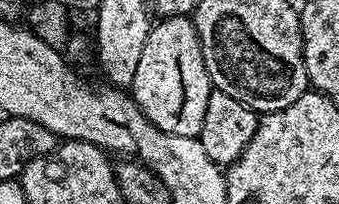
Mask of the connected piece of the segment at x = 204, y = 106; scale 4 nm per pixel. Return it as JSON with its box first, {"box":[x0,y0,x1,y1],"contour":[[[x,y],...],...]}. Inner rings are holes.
{"box":[132,17,211,138],"contour":[[[189,17],[155,21],[148,40],[144,40],[144,53],[136,67],[136,80],[132,87],[132,97],[144,116],[164,132],[197,138],[204,124],[204,112],[208,112],[211,89],[202,45],[193,21]]]}

